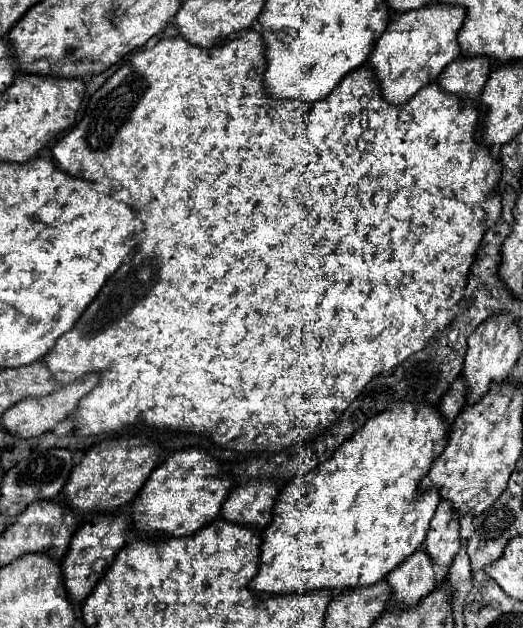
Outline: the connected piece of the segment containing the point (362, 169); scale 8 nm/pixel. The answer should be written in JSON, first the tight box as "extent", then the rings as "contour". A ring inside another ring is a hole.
{"extent":[44,29,502,453],"contour":[[[254,29],[236,31],[230,37],[218,41],[216,45],[212,45],[210,49],[186,43],[186,39],[182,35],[172,37],[172,39],[160,39],[154,47],[142,47],[136,53],[132,53],[130,61],[124,61],[122,67],[112,77],[108,77],[108,81],[92,95],[92,103],[90,101],[86,103],[86,109],[84,109],[82,119],[78,121],[76,129],[72,129],[72,133],[64,135],[54,145],[52,159],[54,159],[54,163],[62,171],[66,171],[66,173],[70,173],[74,177],[92,179],[94,183],[98,183],[108,193],[118,195],[126,205],[134,207],[142,215],[142,221],[144,221],[144,231],[138,237],[138,245],[136,245],[136,249],[132,253],[132,259],[128,263],[128,271],[116,271],[106,281],[106,285],[102,287],[102,291],[90,303],[90,307],[84,311],[84,315],[78,319],[78,323],[74,325],[74,329],[70,329],[70,333],[64,333],[58,339],[58,343],[54,345],[54,349],[44,357],[44,361],[46,361],[46,365],[50,365],[50,371],[54,373],[54,377],[58,381],[62,381],[64,385],[72,383],[74,379],[78,379],[80,375],[90,373],[90,371],[102,373],[100,383],[94,387],[94,391],[90,391],[88,395],[82,397],[80,407],[76,409],[76,431],[80,435],[98,435],[98,433],[104,433],[104,431],[118,431],[118,429],[136,425],[138,419],[142,419],[146,425],[152,425],[152,427],[164,427],[164,429],[192,431],[192,433],[210,435],[220,447],[228,447],[228,449],[242,451],[242,453],[256,451],[256,449],[282,451],[282,449],[286,449],[292,443],[300,443],[300,441],[310,439],[310,435],[314,435],[314,431],[318,431],[318,427],[328,427],[330,421],[334,421],[336,417],[340,417],[340,411],[344,411],[358,397],[358,393],[364,389],[366,383],[372,381],[372,377],[376,377],[376,375],[380,375],[380,373],[396,367],[406,357],[410,357],[412,353],[420,351],[436,333],[440,333],[456,317],[458,301],[464,295],[464,287],[468,283],[468,273],[470,273],[472,263],[476,261],[480,241],[482,241],[484,233],[498,223],[500,213],[502,213],[502,199],[498,197],[498,181],[502,177],[502,163],[500,163],[500,159],[496,159],[490,153],[488,145],[476,143],[476,139],[474,139],[476,125],[478,125],[478,115],[480,115],[478,103],[470,101],[470,105],[468,105],[466,99],[444,91],[438,85],[438,81],[432,81],[426,87],[422,87],[404,105],[392,107],[392,103],[388,103],[388,101],[382,99],[380,81],[374,75],[374,69],[366,67],[366,65],[358,67],[352,73],[348,73],[326,99],[320,99],[320,101],[314,101],[314,103],[302,103],[302,101],[296,101],[296,99],[272,99],[264,91],[264,71],[266,71],[266,65],[268,65],[268,61],[266,61],[266,43],[262,43],[262,33],[254,31]]]}

